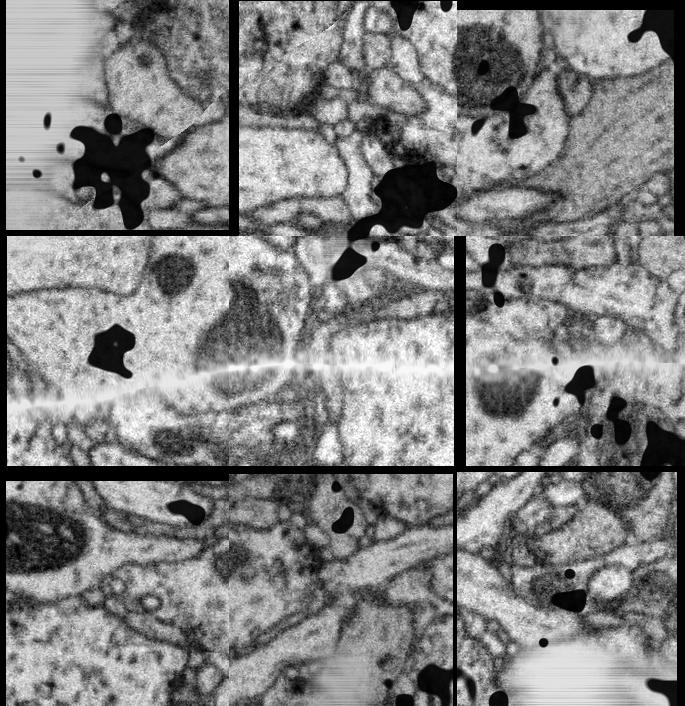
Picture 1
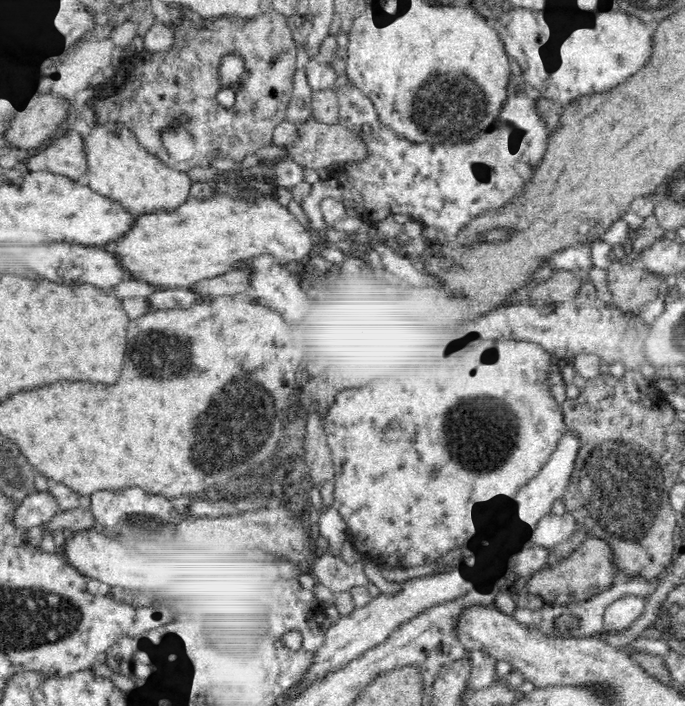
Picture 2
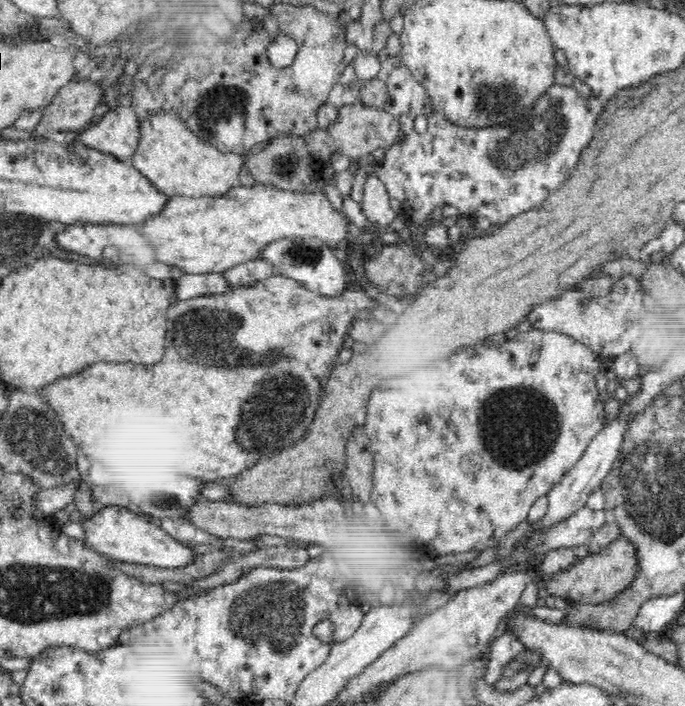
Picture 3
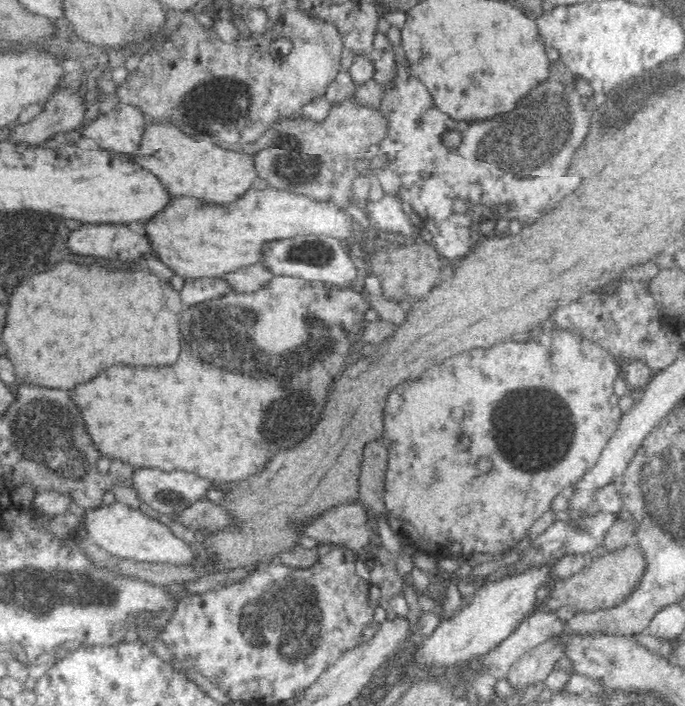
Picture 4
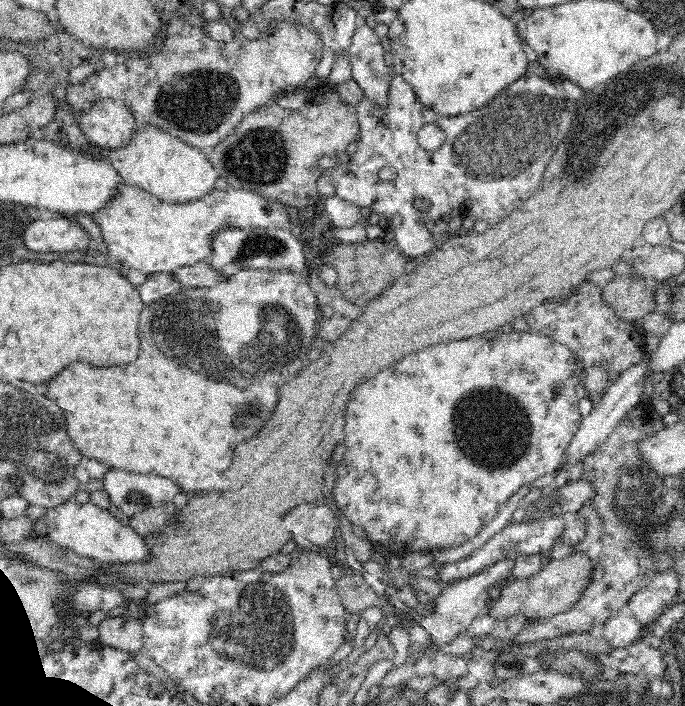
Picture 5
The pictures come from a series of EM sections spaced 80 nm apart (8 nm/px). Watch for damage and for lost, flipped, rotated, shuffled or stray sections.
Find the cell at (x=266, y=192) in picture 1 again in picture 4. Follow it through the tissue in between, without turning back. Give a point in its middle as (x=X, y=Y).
(x=196, y=240)

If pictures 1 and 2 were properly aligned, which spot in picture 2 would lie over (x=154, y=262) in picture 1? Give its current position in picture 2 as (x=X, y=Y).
(x=133, y=346)

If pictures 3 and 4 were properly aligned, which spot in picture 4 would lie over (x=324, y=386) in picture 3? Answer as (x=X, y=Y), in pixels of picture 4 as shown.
(x=340, y=386)

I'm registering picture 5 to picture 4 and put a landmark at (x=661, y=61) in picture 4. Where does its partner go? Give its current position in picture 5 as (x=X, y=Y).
(x=645, y=64)

